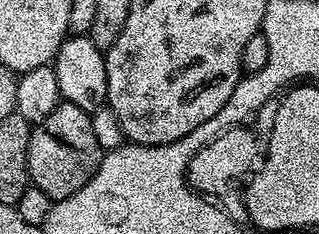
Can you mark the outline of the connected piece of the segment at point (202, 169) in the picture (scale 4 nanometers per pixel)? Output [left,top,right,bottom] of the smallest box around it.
[187,99,279,205]

